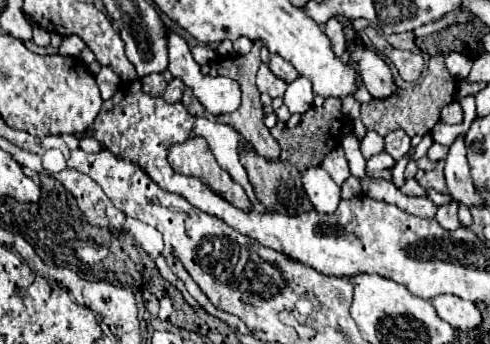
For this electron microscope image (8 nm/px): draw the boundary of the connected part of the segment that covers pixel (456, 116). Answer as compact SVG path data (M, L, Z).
M451 102L441 110L441 122L461 124L461 120L463 120L463 112L461 112L461 106L457 102Z

